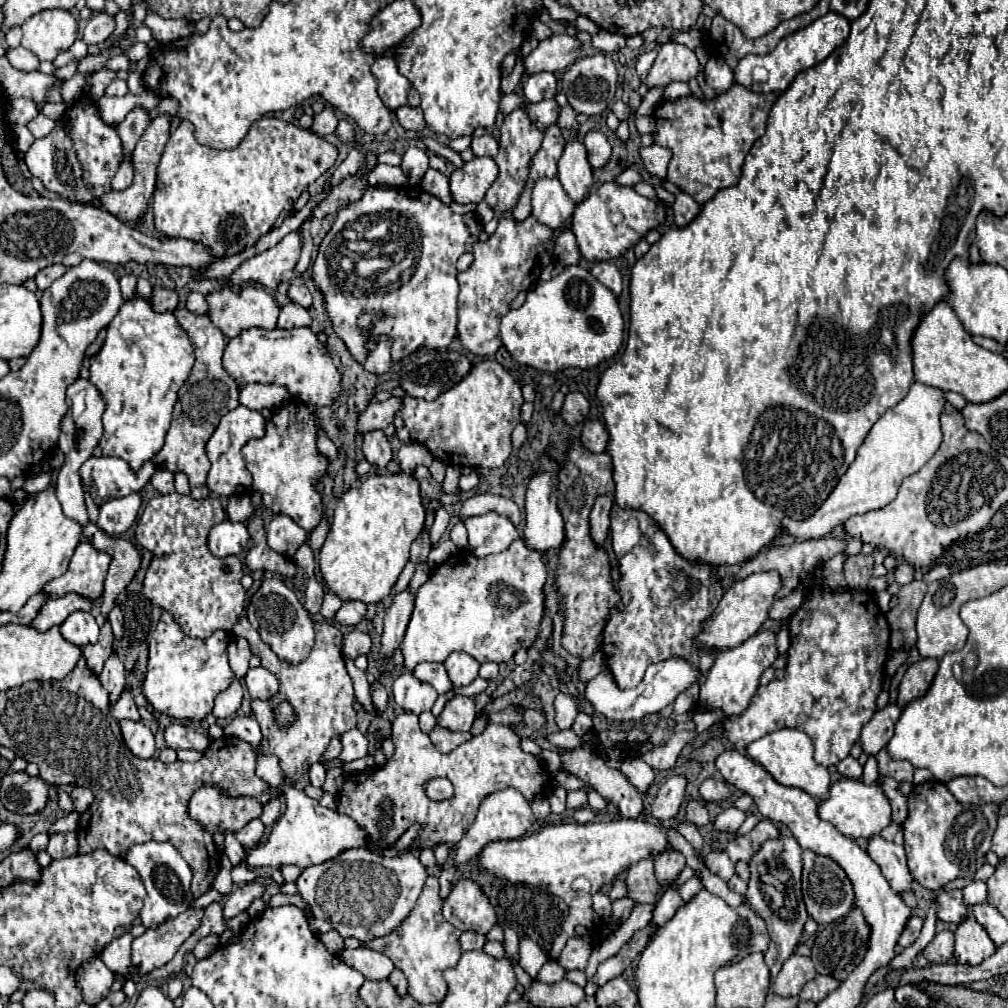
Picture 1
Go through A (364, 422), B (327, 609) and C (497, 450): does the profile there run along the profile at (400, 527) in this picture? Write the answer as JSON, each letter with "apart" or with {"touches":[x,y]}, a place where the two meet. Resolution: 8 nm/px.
{"A":"apart","B":{"touches":[334,594]},"C":{"touches":[424,446]}}

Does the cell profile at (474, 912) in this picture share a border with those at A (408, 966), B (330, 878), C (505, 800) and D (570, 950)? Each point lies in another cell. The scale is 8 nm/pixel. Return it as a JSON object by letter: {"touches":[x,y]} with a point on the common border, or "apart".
{"A":{"touches":[447,921]},"B":"apart","C":{"touches":[451,889]},"D":"apart"}

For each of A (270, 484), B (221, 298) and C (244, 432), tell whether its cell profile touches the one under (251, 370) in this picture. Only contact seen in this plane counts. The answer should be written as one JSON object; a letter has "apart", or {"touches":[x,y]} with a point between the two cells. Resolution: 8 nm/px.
{"A":{"touches":[302,402]},"B":{"touches":[250,328]},"C":"apart"}

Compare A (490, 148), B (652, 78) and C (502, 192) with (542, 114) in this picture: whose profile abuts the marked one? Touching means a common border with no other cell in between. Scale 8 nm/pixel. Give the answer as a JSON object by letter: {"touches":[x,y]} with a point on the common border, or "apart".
{"A":"apart","B":"apart","C":{"touches":[531,120]}}

